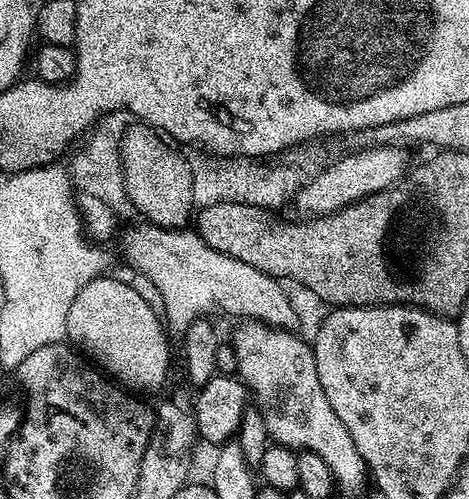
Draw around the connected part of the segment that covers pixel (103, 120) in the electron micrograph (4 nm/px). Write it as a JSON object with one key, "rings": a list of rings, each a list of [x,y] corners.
{"rings":[[[124,109],[105,112],[97,117],[96,123],[85,135],[84,146],[75,154],[72,162],[68,164],[73,187],[79,193],[86,193],[106,202],[111,210],[117,214],[117,217],[123,219],[125,217],[128,220],[126,222],[130,224],[139,223],[142,215],[133,202],[128,199],[124,188],[120,140],[133,118],[132,113]]]}

